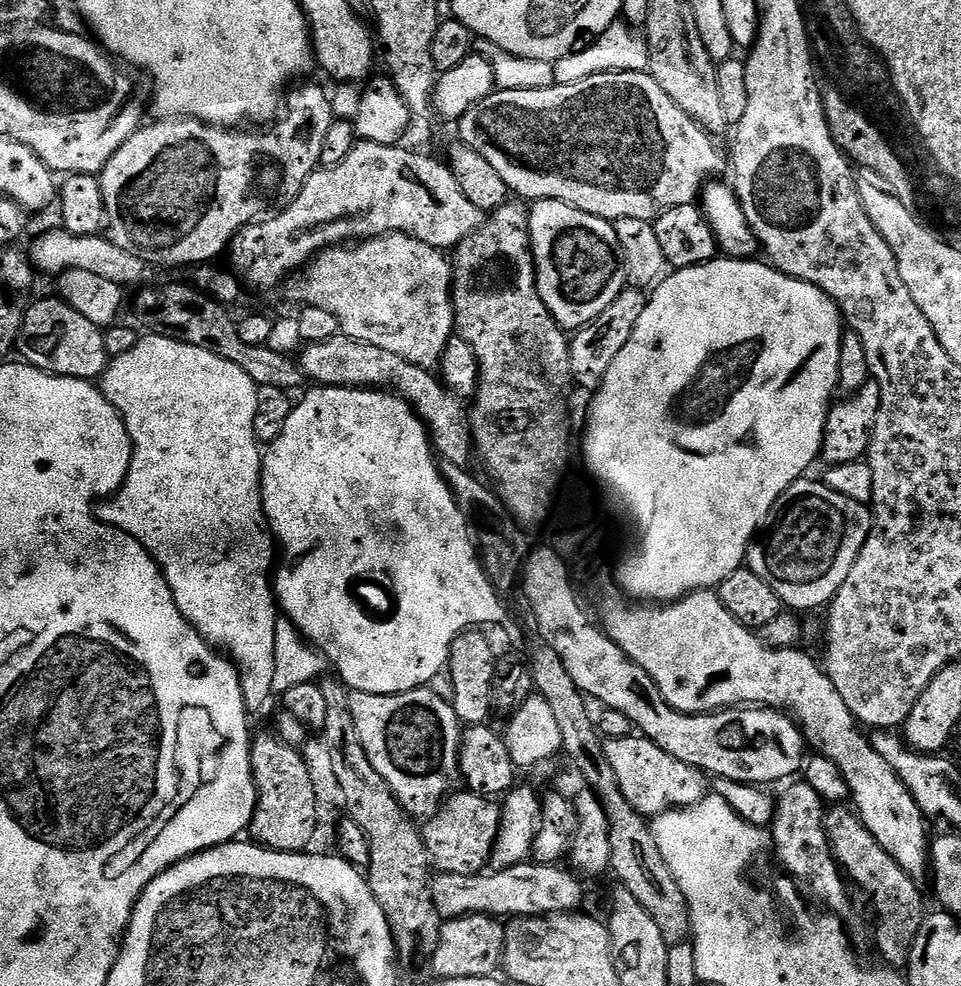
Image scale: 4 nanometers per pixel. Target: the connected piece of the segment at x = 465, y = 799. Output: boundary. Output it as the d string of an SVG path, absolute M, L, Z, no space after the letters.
M471 790L449 795L422 824L424 845L431 867L437 873L475 876L489 867L500 825L500 804Z

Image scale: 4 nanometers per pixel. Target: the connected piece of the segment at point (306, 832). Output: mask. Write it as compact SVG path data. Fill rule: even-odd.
M279 735L260 736L251 741L250 766L256 783L256 809L250 825L251 839L274 852L302 852L316 836L316 784L312 772L304 765L299 747L287 744Z

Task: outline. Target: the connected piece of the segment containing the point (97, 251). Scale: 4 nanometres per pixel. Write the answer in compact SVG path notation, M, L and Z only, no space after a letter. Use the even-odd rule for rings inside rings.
M57 228L40 235L28 250L29 257L33 267L37 271L44 271L53 276L59 276L69 269L87 270L90 274L101 275L102 278L108 279L121 286L136 284L135 286L144 286L149 283L148 280L154 272L153 265L147 264L142 258L131 256L122 246L118 246L113 240L109 240L103 235L99 236L82 236L74 235L63 228Z

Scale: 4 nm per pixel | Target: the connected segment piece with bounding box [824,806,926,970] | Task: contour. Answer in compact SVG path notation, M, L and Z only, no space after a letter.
M829 807L824 815L824 832L827 834L832 856L843 875L870 900L876 924L876 944L889 967L903 969L909 958L909 950L926 915L924 900L917 881L899 866L849 807Z

